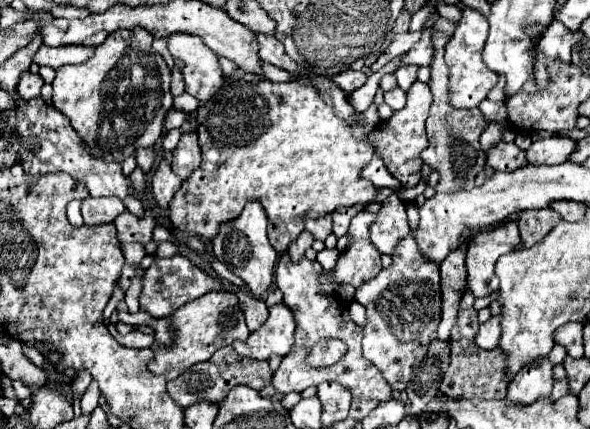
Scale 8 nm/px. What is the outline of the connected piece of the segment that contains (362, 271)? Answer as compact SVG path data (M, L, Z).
M360 211L350 225L352 243L350 247L338 257L332 273L322 273L322 291L334 295L336 283L358 287L364 281L372 279L380 269L380 253L370 241L370 225L376 221L374 213Z

